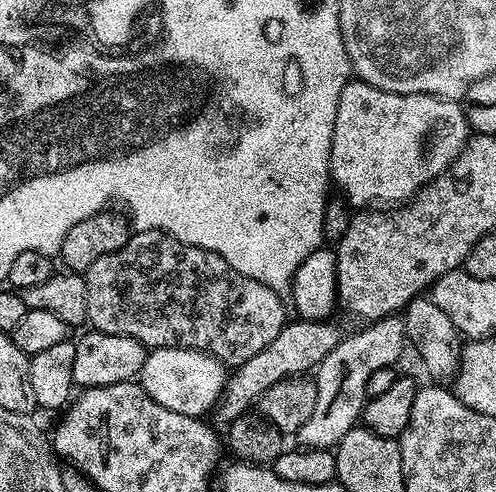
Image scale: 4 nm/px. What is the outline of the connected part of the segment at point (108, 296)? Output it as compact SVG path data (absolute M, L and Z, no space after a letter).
M161 229L134 232L119 251L95 259L83 276L87 283L88 324L98 333L133 337L149 351L167 347L204 349L226 367L236 367L247 363L251 355L259 355L287 324L285 305L274 286L244 277L218 253L183 243Z

